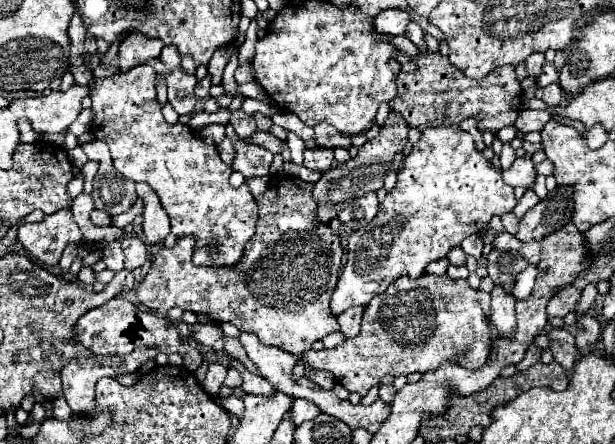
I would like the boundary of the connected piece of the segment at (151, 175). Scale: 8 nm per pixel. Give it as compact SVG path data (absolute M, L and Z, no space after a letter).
M139 64L131 68L125 74L117 74L105 80L93 78L91 70L87 66L73 66L71 74L75 76L75 82L83 86L85 82L95 82L89 96L93 98L93 134L97 140L105 142L111 148L111 158L115 164L115 170L123 174L125 178L133 182L147 182L159 196L163 208L167 210L171 218L171 232L177 238L183 236L195 236L195 250L193 250L193 262L197 266L233 266L243 256L245 244L255 234L257 224L257 204L255 198L249 192L249 186L243 184L239 188L233 188L229 184L229 176L233 172L231 166L227 166L217 146L205 144L201 138L191 134L193 130L185 124L167 124L161 106L155 96L155 70L149 64Z

